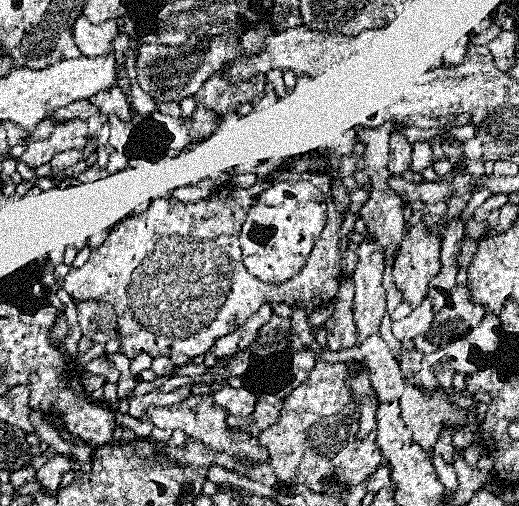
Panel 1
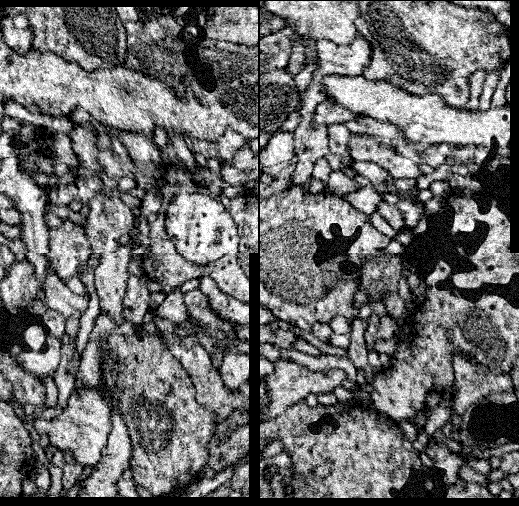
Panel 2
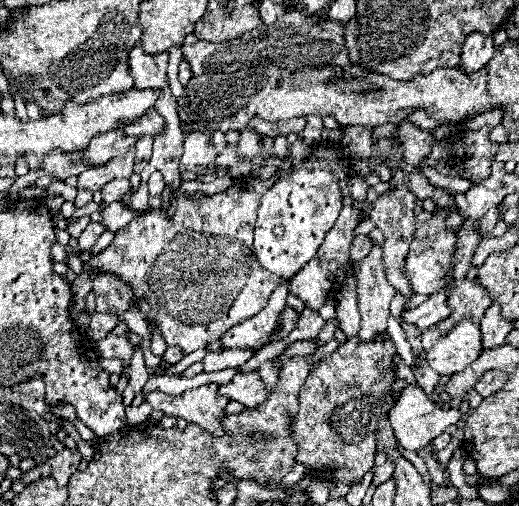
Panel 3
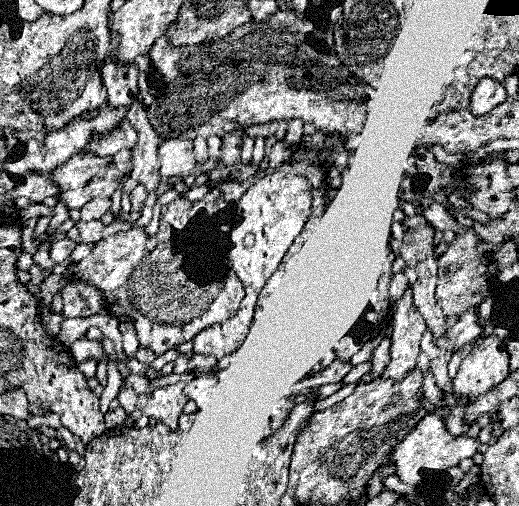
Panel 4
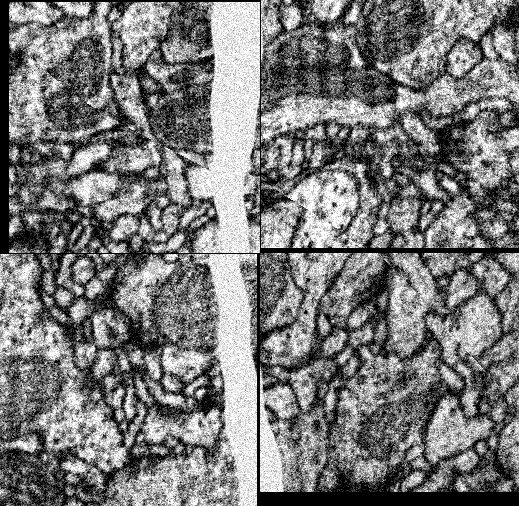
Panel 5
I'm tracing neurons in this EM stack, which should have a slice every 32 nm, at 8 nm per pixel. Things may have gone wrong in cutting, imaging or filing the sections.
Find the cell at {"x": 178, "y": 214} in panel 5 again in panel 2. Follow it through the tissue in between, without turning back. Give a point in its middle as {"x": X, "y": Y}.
{"x": 321, "y": 170}

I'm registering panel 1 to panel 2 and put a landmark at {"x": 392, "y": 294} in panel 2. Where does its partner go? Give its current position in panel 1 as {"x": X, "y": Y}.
{"x": 87, "y": 335}

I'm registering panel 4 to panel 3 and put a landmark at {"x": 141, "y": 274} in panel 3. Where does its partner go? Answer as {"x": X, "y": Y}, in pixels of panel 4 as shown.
{"x": 114, "y": 282}

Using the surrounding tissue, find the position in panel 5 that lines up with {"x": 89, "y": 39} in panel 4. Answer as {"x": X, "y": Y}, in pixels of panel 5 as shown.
{"x": 96, "y": 44}

